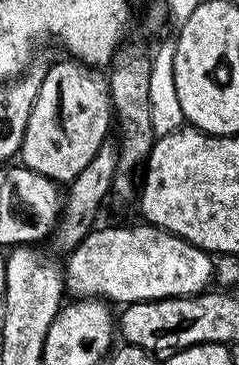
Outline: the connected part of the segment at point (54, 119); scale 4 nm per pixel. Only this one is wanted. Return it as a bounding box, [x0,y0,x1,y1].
[19,59,113,183]

